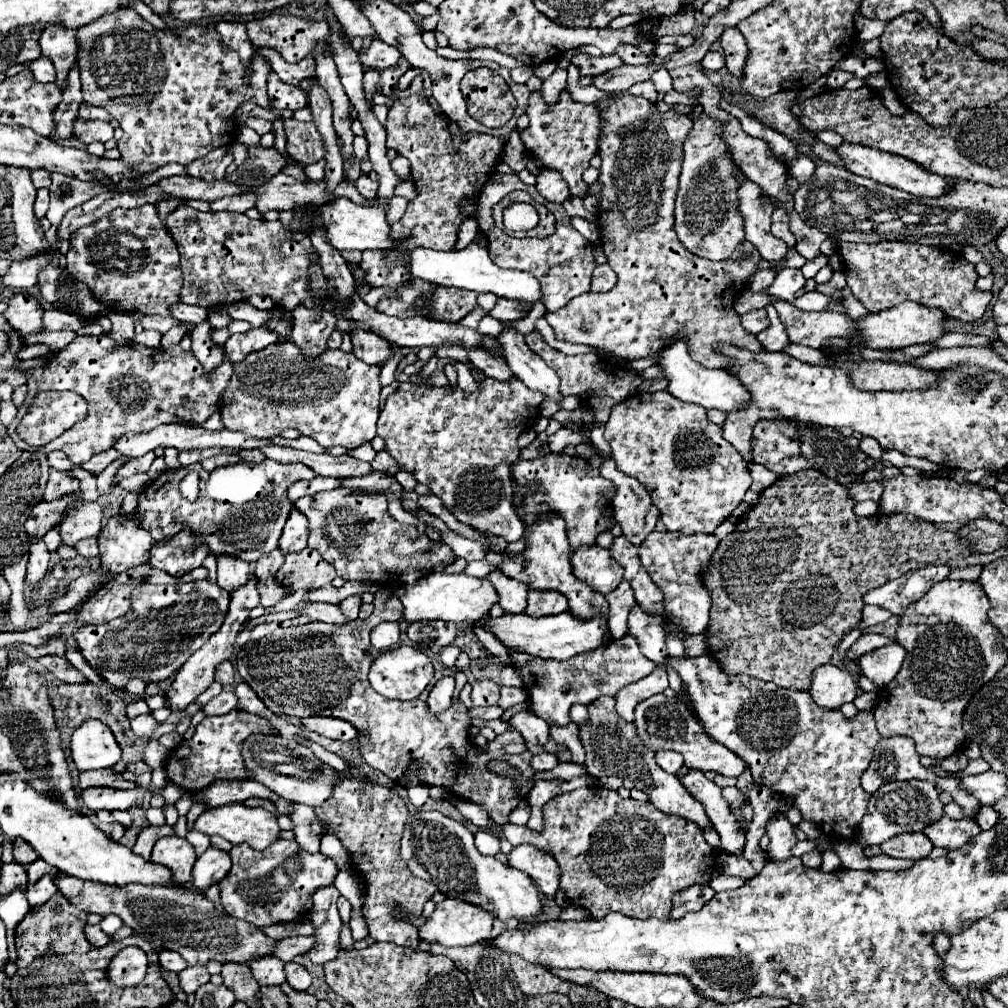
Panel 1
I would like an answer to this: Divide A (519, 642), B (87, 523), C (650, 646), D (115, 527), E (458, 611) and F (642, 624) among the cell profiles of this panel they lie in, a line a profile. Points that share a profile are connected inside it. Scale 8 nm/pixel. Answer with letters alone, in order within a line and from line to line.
A
B
C F
D
E

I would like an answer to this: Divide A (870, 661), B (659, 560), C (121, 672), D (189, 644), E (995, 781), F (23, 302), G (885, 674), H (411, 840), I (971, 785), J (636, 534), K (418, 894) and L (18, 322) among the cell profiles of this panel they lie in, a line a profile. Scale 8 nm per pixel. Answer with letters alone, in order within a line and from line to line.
A G
B
C D
E I
F L
H
J
K

